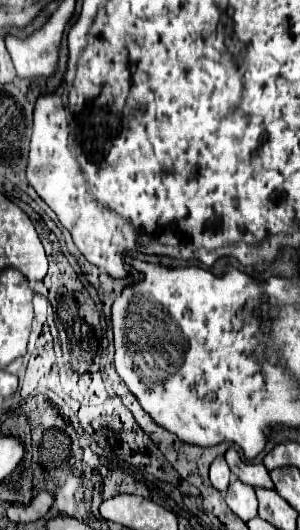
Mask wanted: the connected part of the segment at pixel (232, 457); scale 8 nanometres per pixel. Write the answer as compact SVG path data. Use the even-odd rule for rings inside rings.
M229 448L225 452L225 460L227 460L233 476L239 478L241 482L245 482L249 486L273 488L273 482L269 478L269 472L267 472L267 468L263 464L247 464L247 462L243 462L235 448Z

